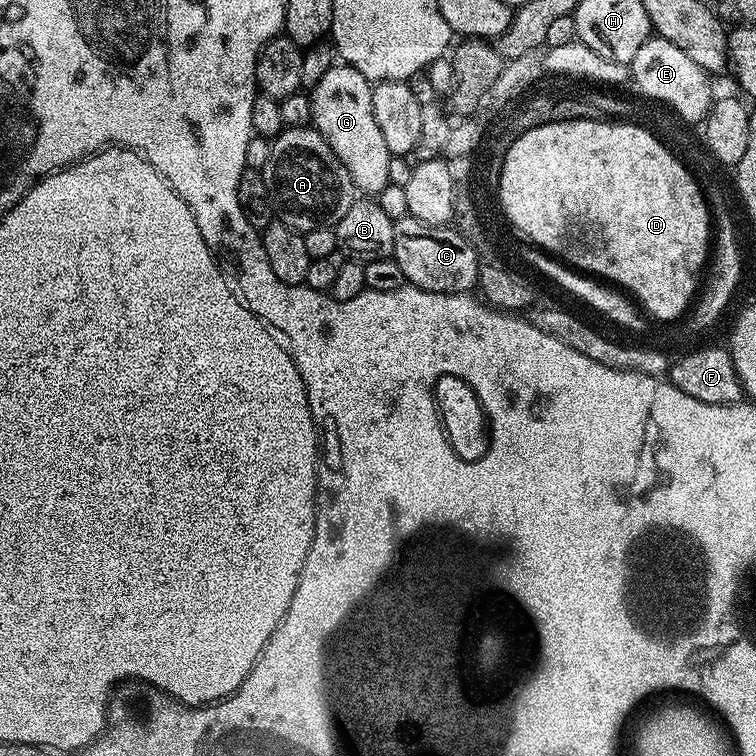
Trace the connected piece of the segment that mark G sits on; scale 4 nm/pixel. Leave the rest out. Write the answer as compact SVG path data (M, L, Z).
M336 62L310 90L311 127L320 132L322 138L326 138L330 150L334 150L334 154L338 154L338 162L342 162L342 166L346 166L357 189L364 194L379 194L386 187L389 183L390 162L393 158L392 152L386 150L386 141L382 138L382 130L378 130L378 122L374 119L372 89L373 85L362 74L358 74L358 70L354 70L346 63Z

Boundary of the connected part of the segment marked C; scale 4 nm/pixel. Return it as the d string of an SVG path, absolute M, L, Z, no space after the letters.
M410 215L398 218L395 222L391 257L398 262L405 281L411 287L427 292L457 294L471 293L477 287L482 261L463 233L448 224L431 225Z

